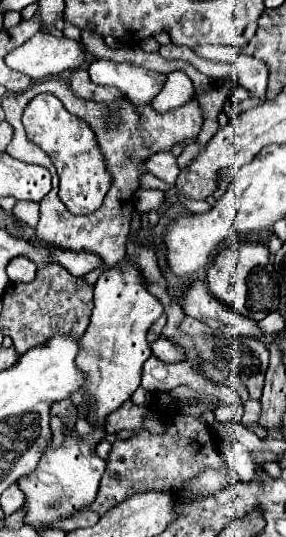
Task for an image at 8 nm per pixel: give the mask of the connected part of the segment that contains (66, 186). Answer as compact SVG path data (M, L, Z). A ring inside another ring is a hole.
M41 93L31 99L23 113L23 125L27 137L37 143L57 167L57 175L61 179L61 201L67 205L67 209L75 215L89 215L99 209L109 189L111 175L105 169L97 135L91 125L85 123L81 117L67 113L63 103L49 93Z

